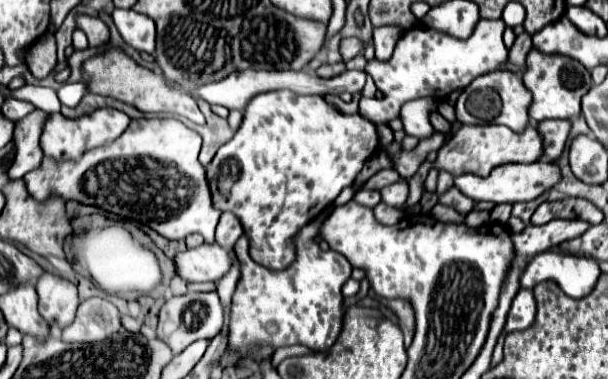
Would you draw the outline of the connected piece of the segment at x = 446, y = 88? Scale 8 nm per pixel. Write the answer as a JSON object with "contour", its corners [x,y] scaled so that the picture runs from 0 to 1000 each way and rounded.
{"contour":[[[789,50],[780,71],[780,87],[770,103],[750,103],[717,77],[704,71],[678,71],[671,77],[651,113],[648,145],[635,166],[622,166],[618,156],[602,172],[602,193],[612,198],[622,240],[628,240],[632,261],[592,264],[590,298],[605,309],[615,327],[638,325],[656,309],[658,282],[678,261],[711,256],[734,261],[743,240],[763,235],[776,219],[780,203],[832,182],[836,129],[829,124],[826,90],[832,66],[826,50]]]}

